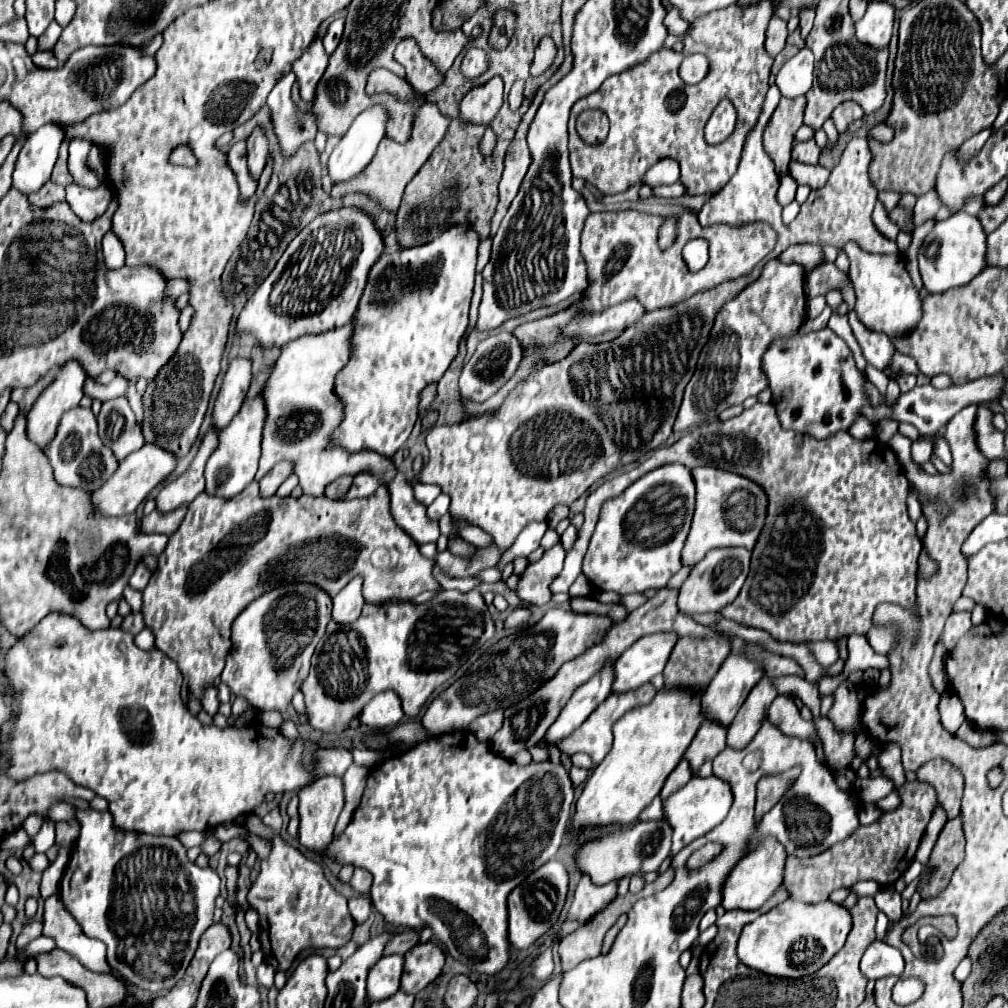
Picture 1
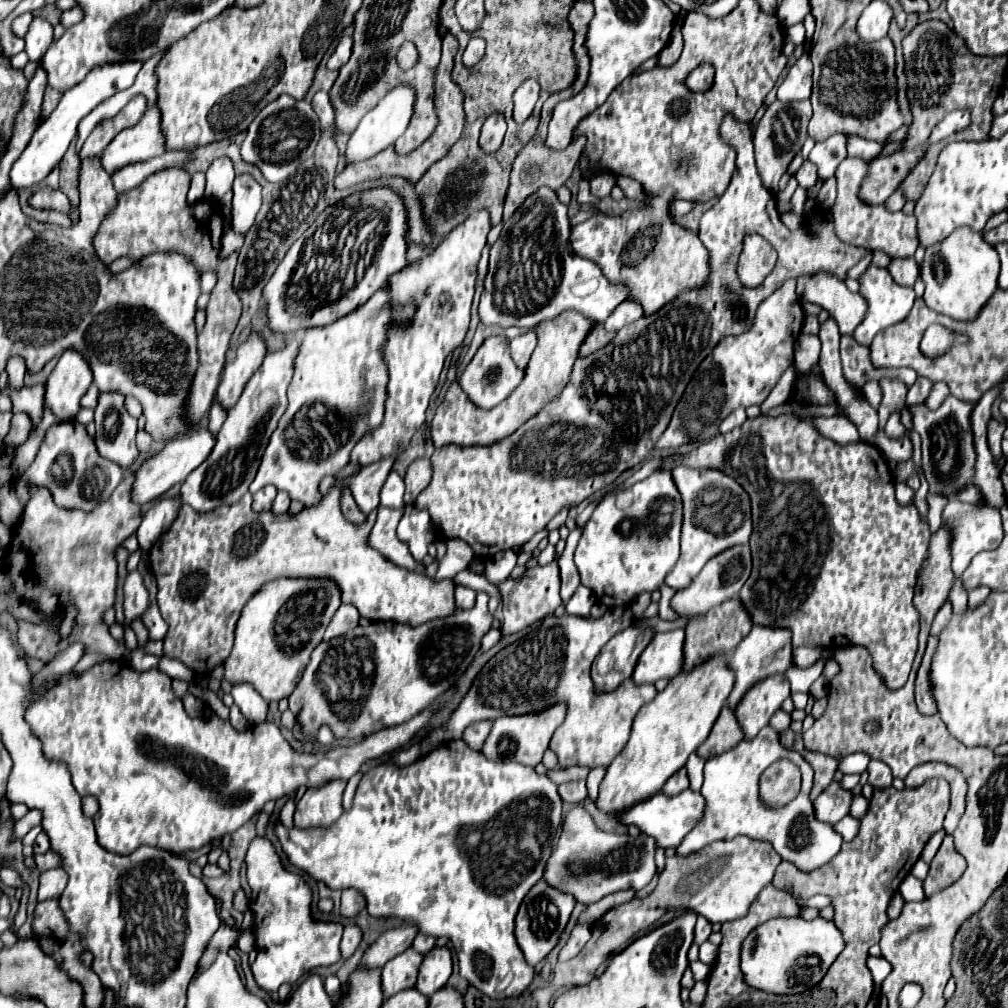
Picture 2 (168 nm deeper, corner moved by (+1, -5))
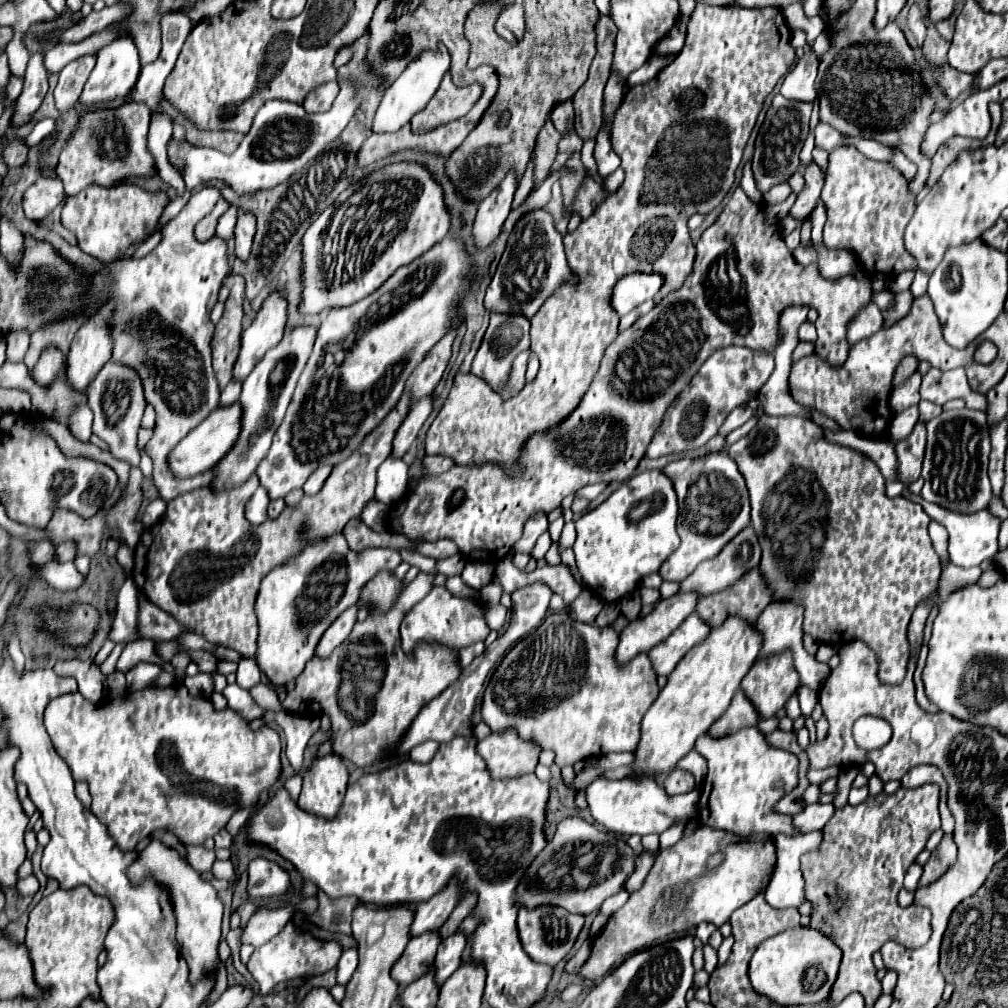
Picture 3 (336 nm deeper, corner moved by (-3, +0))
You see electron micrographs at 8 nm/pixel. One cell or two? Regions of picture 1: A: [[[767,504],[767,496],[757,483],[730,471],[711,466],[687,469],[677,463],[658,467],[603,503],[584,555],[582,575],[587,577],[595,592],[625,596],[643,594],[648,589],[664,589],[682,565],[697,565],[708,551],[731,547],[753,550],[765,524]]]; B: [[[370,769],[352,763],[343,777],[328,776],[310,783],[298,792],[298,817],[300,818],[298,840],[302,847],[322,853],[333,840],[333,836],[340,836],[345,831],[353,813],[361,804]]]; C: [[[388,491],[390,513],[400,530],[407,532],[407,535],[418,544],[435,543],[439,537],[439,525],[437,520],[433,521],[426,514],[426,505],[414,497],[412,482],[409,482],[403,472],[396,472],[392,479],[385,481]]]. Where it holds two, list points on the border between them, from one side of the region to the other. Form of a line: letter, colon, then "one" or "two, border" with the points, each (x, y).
A: two, border (690, 469), (691, 481), (695, 489), (694, 506), (690, 527), (680, 551), (682, 564)
B: two, border (342, 777), (340, 779), (343, 785), (343, 806), (334, 823), (334, 835)
C: one

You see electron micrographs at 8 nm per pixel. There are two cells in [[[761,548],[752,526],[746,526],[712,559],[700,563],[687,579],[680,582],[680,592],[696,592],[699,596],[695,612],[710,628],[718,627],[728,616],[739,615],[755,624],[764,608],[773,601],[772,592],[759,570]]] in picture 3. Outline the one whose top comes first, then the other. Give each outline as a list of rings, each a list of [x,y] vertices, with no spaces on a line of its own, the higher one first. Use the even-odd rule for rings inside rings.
[[[746,526],[745,530],[740,531],[724,546],[724,549],[712,559],[700,563],[696,570],[689,575],[687,579],[680,582],[680,592],[696,592],[699,598],[705,595],[711,595],[720,590],[725,590],[732,583],[741,579],[744,574],[755,567],[759,567],[761,561],[761,548],[757,535],[755,535],[752,526]]]
[[[759,567],[744,574],[737,582],[732,583],[725,590],[720,590],[711,595],[699,598],[695,612],[701,617],[710,628],[718,627],[728,616],[739,615],[746,621],[755,624],[758,616],[762,614],[764,608],[773,601],[772,592],[764,582],[762,572]]]

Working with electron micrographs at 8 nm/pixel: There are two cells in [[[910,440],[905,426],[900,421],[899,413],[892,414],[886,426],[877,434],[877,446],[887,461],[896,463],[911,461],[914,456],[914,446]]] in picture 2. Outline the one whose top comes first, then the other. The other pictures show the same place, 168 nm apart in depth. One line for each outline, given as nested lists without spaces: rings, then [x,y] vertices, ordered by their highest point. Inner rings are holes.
[[[899,413],[892,414],[890,418],[888,418],[883,431],[885,435],[890,439],[900,439],[907,435],[906,428],[900,421]]]
[[[883,429],[877,434],[877,446],[882,450],[887,461],[896,463],[911,461],[914,456],[914,446],[910,440],[907,435],[900,439],[890,439]]]

